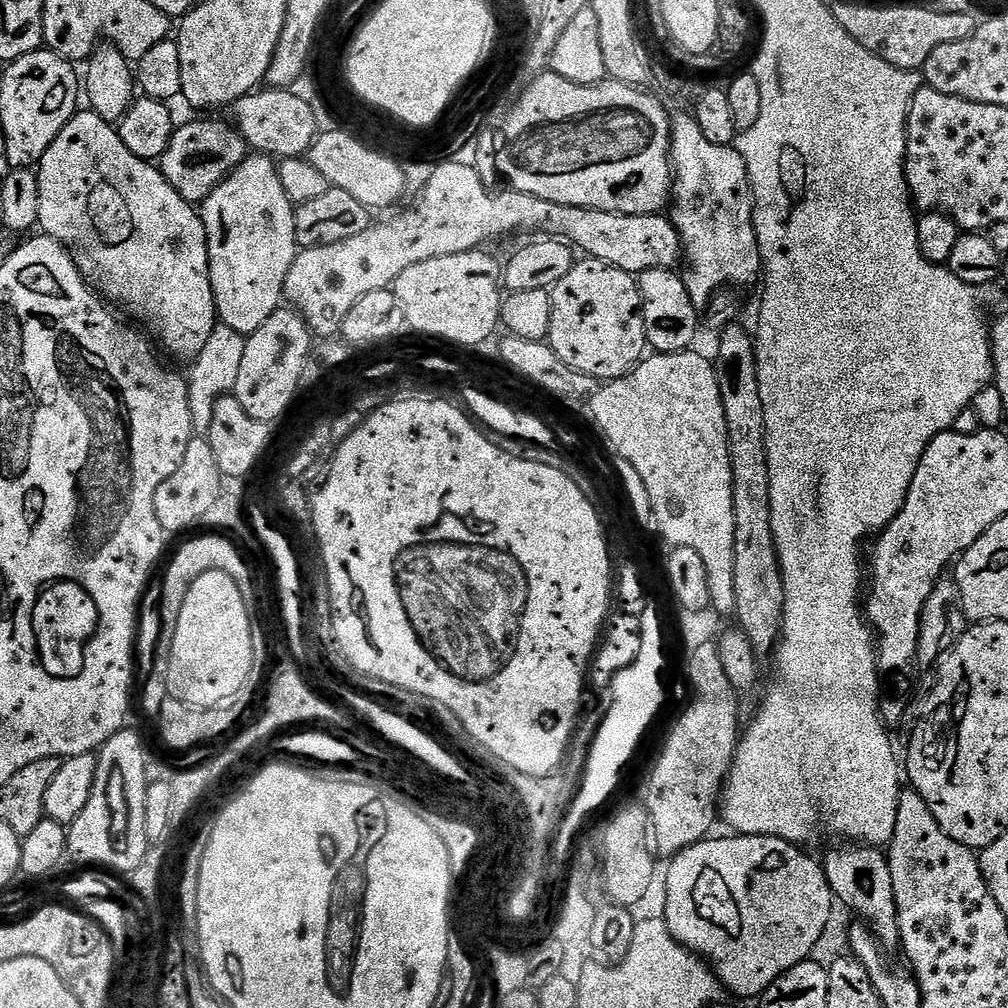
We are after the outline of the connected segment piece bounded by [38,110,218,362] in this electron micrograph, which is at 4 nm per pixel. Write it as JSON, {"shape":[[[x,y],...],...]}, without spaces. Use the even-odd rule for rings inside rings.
{"shape":[[[80,110],[70,118],[70,122],[66,122],[62,134],[58,134],[58,138],[54,138],[50,150],[46,150],[46,154],[40,159],[38,165],[38,194],[40,195],[39,231],[45,236],[54,238],[59,244],[67,248],[86,283],[99,293],[105,301],[111,302],[113,305],[121,304],[130,315],[137,316],[145,324],[143,327],[153,337],[156,335],[164,343],[164,348],[170,355],[177,356],[178,359],[185,360],[185,362],[196,360],[198,354],[202,354],[210,334],[218,323],[214,290],[210,282],[206,230],[199,211],[184,200],[182,194],[178,194],[178,190],[174,190],[174,186],[170,186],[170,182],[166,182],[164,173],[160,171],[159,167],[155,163],[130,154],[130,150],[126,150],[126,142],[122,142],[119,131],[109,121],[102,119],[94,111]]]}

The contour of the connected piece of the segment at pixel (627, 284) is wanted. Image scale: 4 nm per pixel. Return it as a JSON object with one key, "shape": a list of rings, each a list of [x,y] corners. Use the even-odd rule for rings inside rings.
{"shape":[[[580,258],[573,263],[570,274],[566,274],[566,278],[562,278],[556,284],[553,284],[550,291],[552,293],[552,309],[550,310],[550,330],[548,331],[547,343],[552,345],[554,354],[558,354],[558,358],[562,358],[562,362],[566,362],[566,366],[570,366],[582,374],[590,374],[598,382],[607,382],[609,380],[621,380],[621,378],[627,376],[641,360],[645,359],[644,309],[640,307],[640,286],[637,277],[633,275],[633,273],[627,272],[626,270],[618,270],[614,266],[610,266],[601,260]]]}

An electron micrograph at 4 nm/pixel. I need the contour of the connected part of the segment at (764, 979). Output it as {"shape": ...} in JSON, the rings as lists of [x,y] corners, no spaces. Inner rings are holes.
{"shape":[[[767,834],[727,835],[720,836],[717,840],[705,838],[671,857],[669,864],[672,865],[669,866],[668,877],[664,880],[664,912],[662,911],[662,919],[668,924],[672,937],[683,948],[688,948],[693,954],[707,961],[712,971],[715,972],[717,980],[727,991],[729,988],[736,996],[759,998],[786,970],[790,970],[795,964],[800,964],[803,960],[809,959],[815,953],[812,951],[815,950],[816,943],[823,938],[824,931],[827,930],[828,923],[832,920],[834,897],[821,861],[817,857],[815,860],[814,857],[807,856],[803,847],[791,844],[789,840],[784,840],[781,836],[769,836]]]}

